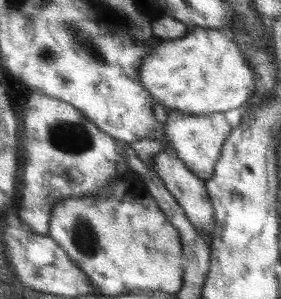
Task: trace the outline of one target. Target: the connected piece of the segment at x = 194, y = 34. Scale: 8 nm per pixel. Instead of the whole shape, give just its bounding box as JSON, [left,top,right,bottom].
[139,27,255,113]

